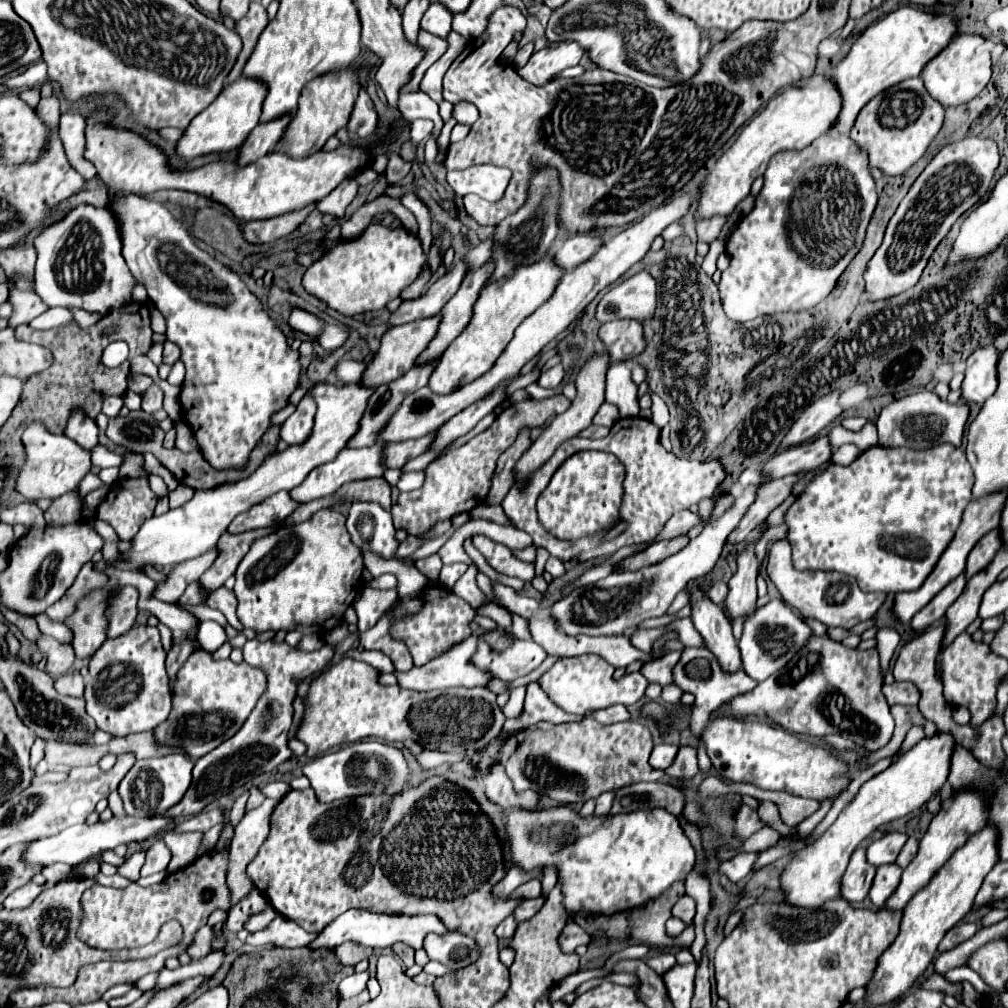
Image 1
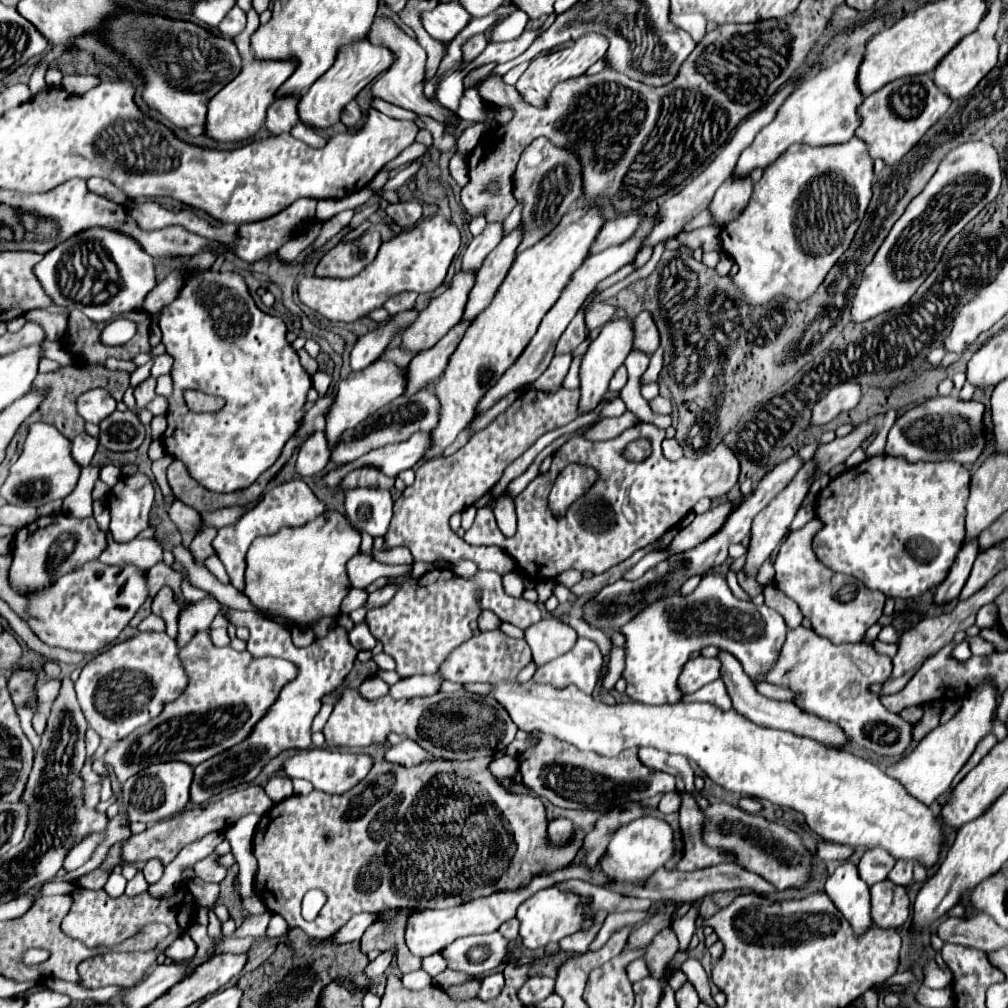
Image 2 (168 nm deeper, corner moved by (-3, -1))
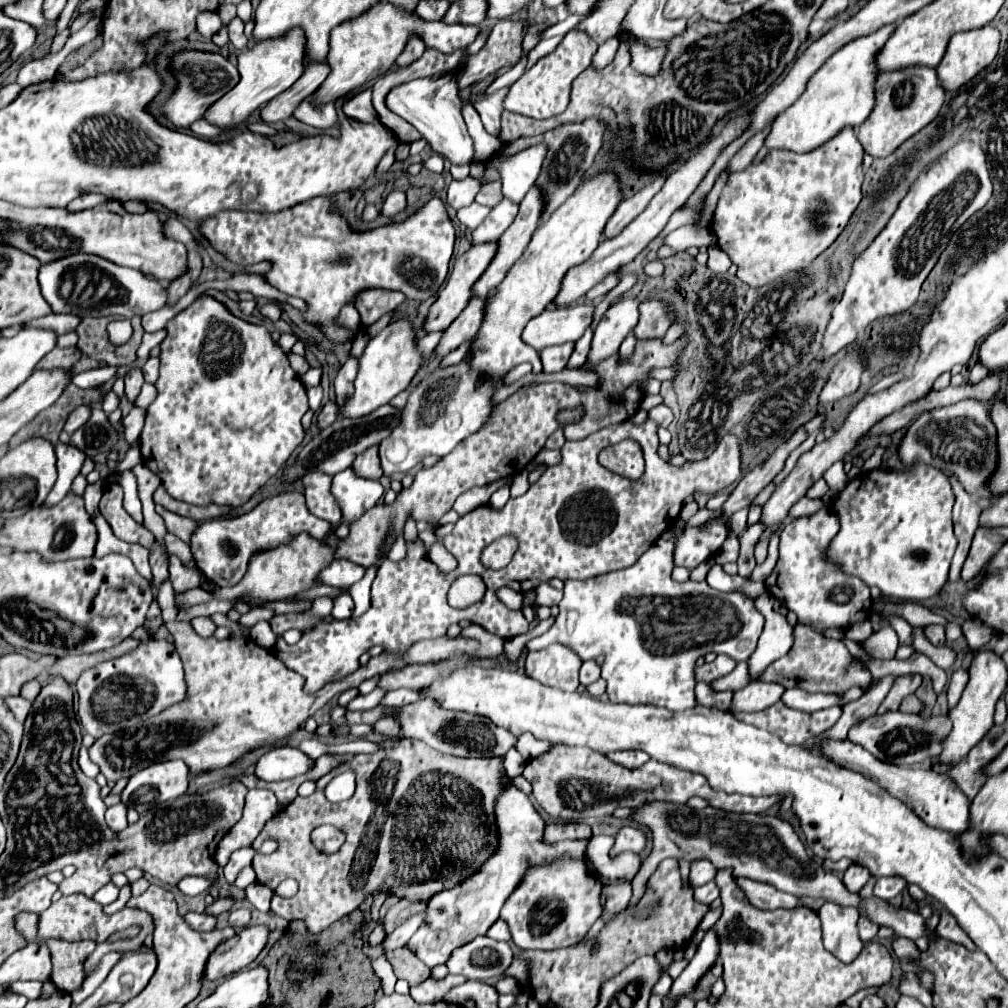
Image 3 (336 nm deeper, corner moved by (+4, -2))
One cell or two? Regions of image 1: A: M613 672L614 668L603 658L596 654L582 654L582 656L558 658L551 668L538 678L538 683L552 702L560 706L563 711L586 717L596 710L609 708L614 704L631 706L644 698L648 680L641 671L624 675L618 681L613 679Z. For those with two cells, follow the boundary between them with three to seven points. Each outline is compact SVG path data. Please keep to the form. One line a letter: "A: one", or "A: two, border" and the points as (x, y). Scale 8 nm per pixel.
A: one

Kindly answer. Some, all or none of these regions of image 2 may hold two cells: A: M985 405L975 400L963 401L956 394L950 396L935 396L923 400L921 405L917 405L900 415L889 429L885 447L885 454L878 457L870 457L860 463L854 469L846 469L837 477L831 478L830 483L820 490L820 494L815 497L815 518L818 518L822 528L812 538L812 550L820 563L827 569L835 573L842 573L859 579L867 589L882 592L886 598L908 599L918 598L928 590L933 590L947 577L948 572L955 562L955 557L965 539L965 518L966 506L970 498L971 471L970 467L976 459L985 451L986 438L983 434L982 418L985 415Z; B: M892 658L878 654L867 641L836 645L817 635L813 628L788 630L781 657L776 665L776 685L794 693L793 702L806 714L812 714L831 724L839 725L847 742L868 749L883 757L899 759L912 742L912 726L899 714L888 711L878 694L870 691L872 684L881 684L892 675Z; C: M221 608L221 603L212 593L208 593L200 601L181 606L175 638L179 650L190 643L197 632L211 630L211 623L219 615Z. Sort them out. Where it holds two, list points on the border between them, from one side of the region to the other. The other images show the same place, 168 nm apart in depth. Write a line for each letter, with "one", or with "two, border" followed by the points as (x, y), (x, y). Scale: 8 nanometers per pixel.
A: two, border (885, 454), (901, 455), (911, 461), (954, 460), (969, 467)
B: one
C: one

